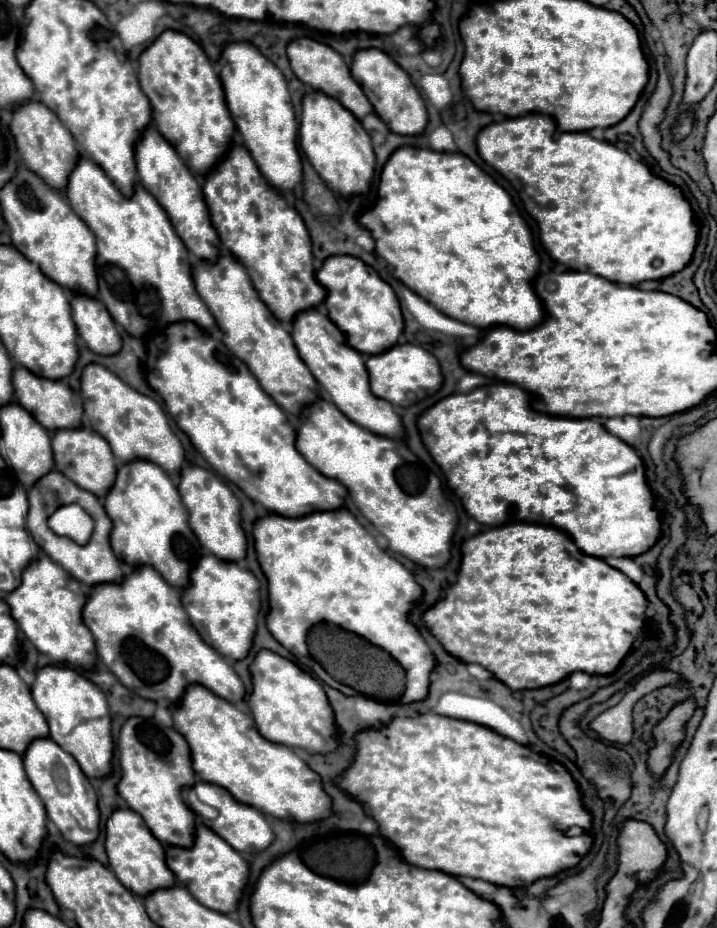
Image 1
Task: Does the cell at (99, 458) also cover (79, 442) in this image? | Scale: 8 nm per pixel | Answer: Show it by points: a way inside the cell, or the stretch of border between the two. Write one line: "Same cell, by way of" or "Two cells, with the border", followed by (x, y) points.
Same cell, by way of (97, 447), (87, 437)

